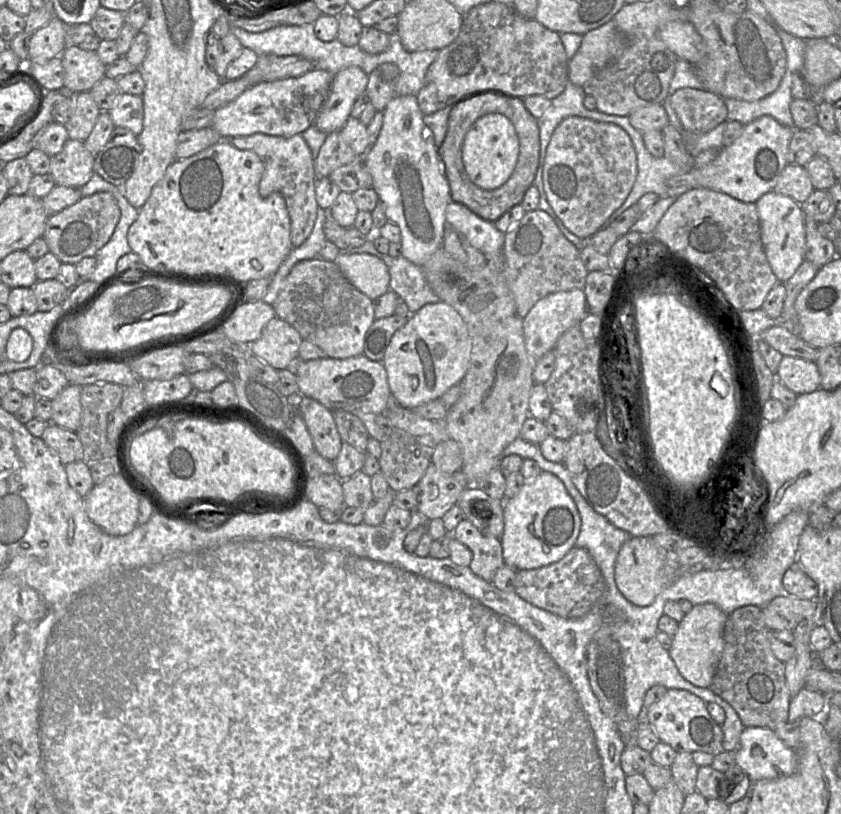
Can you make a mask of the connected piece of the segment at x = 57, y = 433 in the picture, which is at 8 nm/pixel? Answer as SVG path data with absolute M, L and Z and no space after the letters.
M50 423L41 438L59 456L63 465L83 461L82 444L75 432Z

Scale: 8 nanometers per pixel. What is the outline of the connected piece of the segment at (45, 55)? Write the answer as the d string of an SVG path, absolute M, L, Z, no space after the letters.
M53 18L43 27L36 30L30 38L28 63L44 64L60 56L65 47L65 26L59 18Z

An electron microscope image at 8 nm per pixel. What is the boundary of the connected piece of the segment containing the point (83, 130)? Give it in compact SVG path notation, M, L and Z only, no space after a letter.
M89 91L77 93L74 97L74 113L65 124L68 137L85 141L92 132L101 112Z

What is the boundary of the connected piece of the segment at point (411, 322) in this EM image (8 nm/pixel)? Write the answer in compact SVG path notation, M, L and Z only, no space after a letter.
M443 301L424 305L393 334L382 360L393 400L412 409L440 398L463 379L470 353L471 339L460 314Z

